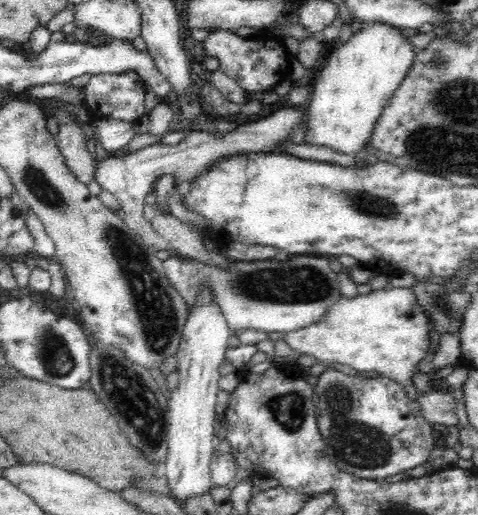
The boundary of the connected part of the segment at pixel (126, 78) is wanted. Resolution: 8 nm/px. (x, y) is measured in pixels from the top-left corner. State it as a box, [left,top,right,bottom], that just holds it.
[82,71,147,126]

